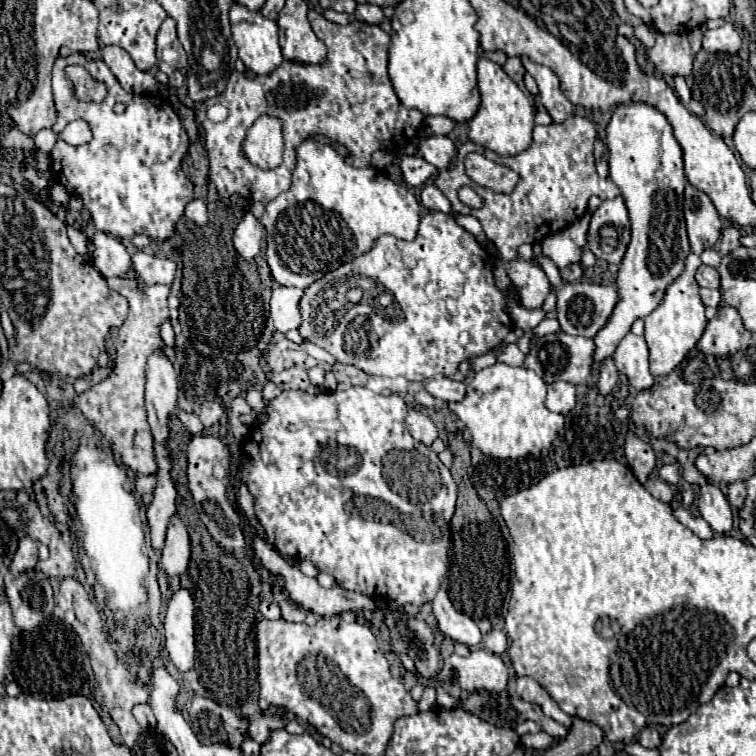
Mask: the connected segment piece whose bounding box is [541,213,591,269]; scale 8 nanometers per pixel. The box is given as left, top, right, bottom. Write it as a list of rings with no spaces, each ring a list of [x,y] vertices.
[[[585,213],[581,219],[577,219],[569,227],[565,227],[565,229],[553,233],[551,237],[547,237],[541,243],[541,253],[545,257],[549,257],[559,269],[563,269],[571,263],[579,263],[581,253],[587,245],[585,237],[587,237],[589,219],[591,219],[591,215]]]

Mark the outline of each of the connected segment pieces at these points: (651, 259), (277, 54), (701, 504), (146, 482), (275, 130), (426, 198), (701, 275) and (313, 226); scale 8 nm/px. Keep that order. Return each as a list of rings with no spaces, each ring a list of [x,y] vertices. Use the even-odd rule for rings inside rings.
[[[645,103],[617,105],[607,125],[605,145],[609,151],[609,177],[621,189],[629,211],[631,243],[615,279],[619,303],[607,325],[593,337],[593,375],[599,371],[601,361],[613,355],[623,335],[629,333],[631,323],[637,317],[647,317],[663,301],[667,287],[683,273],[685,257],[691,253],[683,219],[683,189],[687,183],[683,151],[665,115]]]
[[[233,3],[229,17],[231,17],[231,35],[235,39],[235,45],[239,49],[239,59],[243,61],[243,65],[255,75],[271,75],[271,71],[275,71],[283,63],[277,23],[263,17],[259,11],[249,11],[239,3]]]
[[[711,483],[701,485],[699,497],[697,497],[697,509],[717,535],[729,533],[733,525],[733,513],[727,503],[727,497],[717,485],[711,485]]]
[[[139,475],[136,478],[135,489],[137,489],[137,493],[141,495],[141,499],[143,499],[143,503],[145,505],[149,505],[151,503],[151,497],[153,497],[153,489],[155,489],[155,475]]]
[[[261,115],[255,125],[247,131],[243,145],[245,155],[263,169],[281,165],[283,155],[283,123],[279,117]]]
[[[433,183],[423,185],[423,189],[421,189],[421,203],[429,211],[441,211],[441,213],[445,214],[453,213],[453,209],[449,205],[449,199]]]
[[[701,265],[699,267],[699,271],[697,271],[697,275],[695,275],[695,279],[697,279],[697,283],[701,285],[701,287],[709,287],[709,289],[719,289],[719,273],[717,273],[717,269],[715,267],[707,267],[707,265]]]
[[[307,139],[297,149],[297,167],[293,171],[291,189],[269,201],[261,217],[261,223],[267,229],[267,265],[271,269],[271,277],[279,285],[305,289],[325,273],[371,251],[375,239],[381,235],[393,235],[407,241],[415,239],[421,219],[419,211],[421,207],[414,193],[405,185],[393,183],[375,167],[357,169],[347,165],[331,145]]]

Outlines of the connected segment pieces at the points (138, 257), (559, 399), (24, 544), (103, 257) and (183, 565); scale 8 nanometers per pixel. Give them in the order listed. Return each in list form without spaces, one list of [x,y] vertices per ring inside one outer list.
[[[143,251],[133,253],[133,269],[147,285],[155,285],[155,283],[171,285],[175,277],[175,263],[171,259],[159,259]]]
[[[555,381],[547,387],[547,409],[555,413],[569,413],[575,407],[575,385]]]
[[[29,535],[21,537],[19,539],[19,545],[17,545],[17,551],[13,555],[13,561],[11,561],[11,573],[13,577],[19,577],[23,571],[29,571],[37,565],[37,541],[33,541]]]
[[[97,231],[93,237],[93,265],[103,277],[121,277],[131,269],[131,255],[121,239]]]
[[[177,515],[171,517],[167,537],[165,537],[165,547],[161,551],[161,561],[159,569],[163,569],[169,577],[177,577],[187,571],[191,549],[189,549],[189,535],[185,525]]]

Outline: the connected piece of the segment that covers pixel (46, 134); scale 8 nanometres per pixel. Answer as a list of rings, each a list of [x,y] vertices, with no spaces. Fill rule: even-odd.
[[[43,129],[43,131],[39,131],[39,133],[33,137],[33,141],[35,141],[35,145],[37,145],[41,151],[49,153],[49,151],[53,149],[55,141],[57,141],[57,135],[55,135],[51,129]]]

